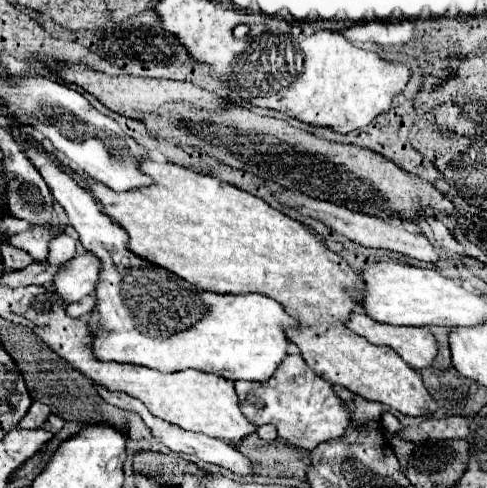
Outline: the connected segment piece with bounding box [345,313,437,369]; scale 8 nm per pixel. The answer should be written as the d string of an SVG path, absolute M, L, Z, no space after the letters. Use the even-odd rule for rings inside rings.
M351 313L345 327L373 345L391 347L413 369L429 367L433 355L437 355L437 343L427 327L393 327L377 323L365 313Z

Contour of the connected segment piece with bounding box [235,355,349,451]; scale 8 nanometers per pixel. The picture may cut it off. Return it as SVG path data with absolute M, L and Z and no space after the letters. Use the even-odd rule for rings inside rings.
M287 355L285 363L275 371L267 383L235 381L241 411L255 425L271 423L277 427L279 437L293 443L299 449L315 449L319 443L337 439L349 425L349 413L343 403L333 395L331 383L321 379L313 369L307 367L301 355Z

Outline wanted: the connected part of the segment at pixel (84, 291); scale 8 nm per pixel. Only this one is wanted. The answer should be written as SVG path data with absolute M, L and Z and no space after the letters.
M91 253L75 255L75 259L69 259L55 275L53 279L55 293L61 295L65 303L73 303L85 295L93 295L99 279L99 271L101 265L95 255Z

